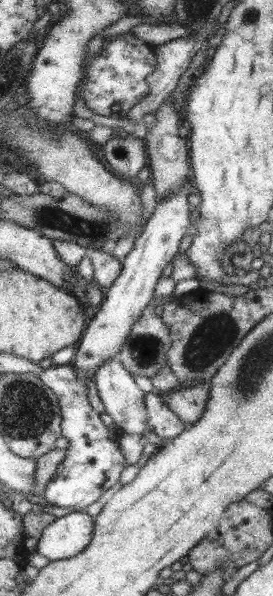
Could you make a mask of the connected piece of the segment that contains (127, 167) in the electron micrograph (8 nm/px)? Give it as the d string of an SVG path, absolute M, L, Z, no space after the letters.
M130 134L124 139L112 136L102 150L111 171L126 181L137 181L138 172L149 165L145 141Z

